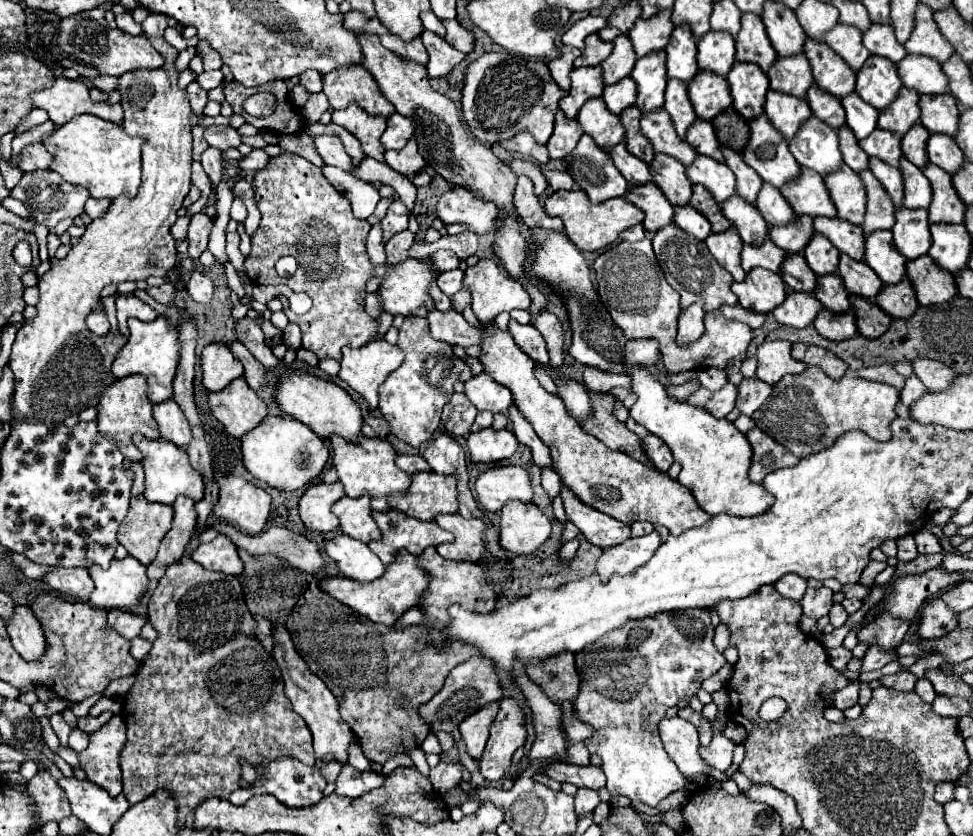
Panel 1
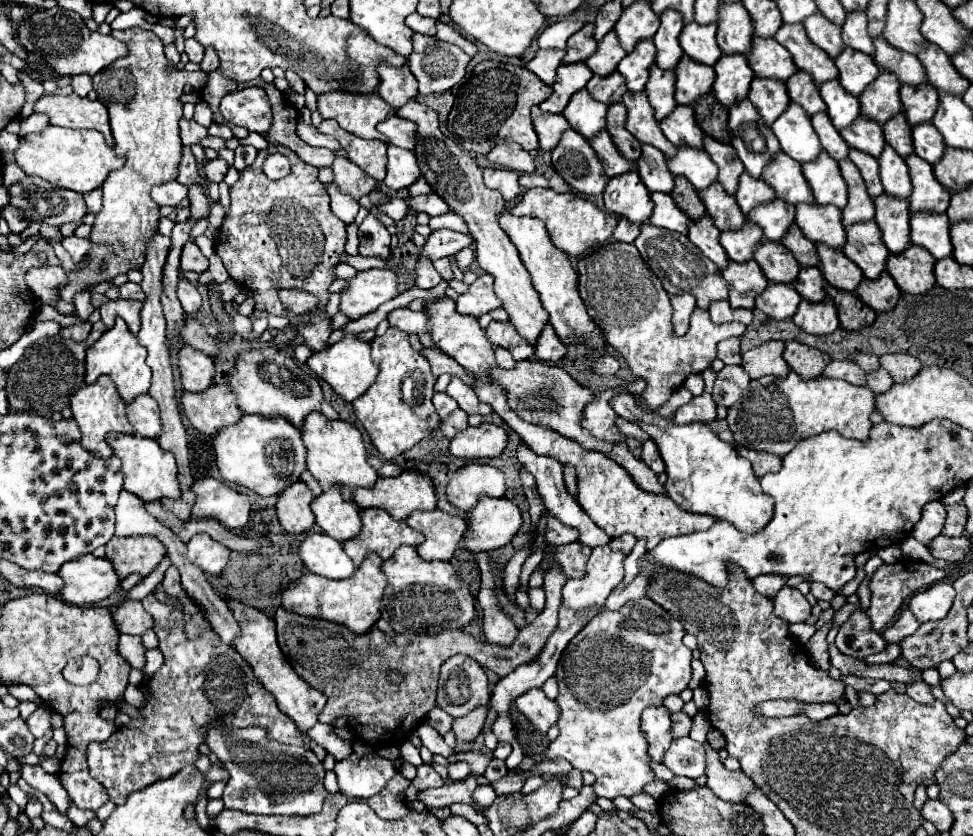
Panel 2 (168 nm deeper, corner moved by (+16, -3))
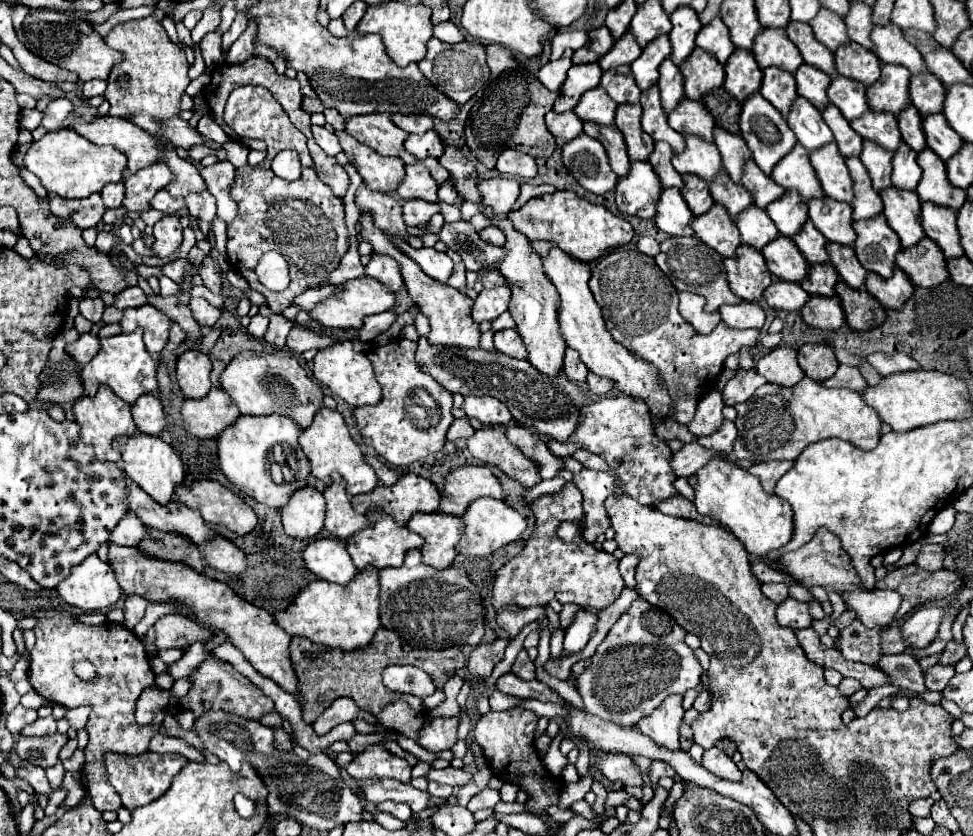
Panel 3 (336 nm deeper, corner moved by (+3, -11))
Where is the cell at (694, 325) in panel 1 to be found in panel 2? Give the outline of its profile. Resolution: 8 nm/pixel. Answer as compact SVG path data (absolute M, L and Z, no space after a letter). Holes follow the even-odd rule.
M680 294L680 296L670 296L674 316L672 316L672 326L676 336L684 336L688 332L688 320L690 314L696 308L696 298L692 294Z

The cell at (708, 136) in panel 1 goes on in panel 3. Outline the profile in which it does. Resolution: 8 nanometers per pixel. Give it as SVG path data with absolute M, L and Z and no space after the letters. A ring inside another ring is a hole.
M685 96L679 106L669 112L669 124L683 136L695 134L705 140L713 140L713 116L709 116L707 108L699 100L689 100Z

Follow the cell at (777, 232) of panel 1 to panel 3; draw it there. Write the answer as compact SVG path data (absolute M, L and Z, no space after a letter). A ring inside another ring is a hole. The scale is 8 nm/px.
M785 192L779 200L771 202L765 210L775 222L779 234L789 238L795 236L807 220L807 202L801 200L797 192Z

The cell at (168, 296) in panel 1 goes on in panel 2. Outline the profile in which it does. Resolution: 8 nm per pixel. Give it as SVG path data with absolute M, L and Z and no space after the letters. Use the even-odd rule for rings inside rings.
M126 282L126 284L120 286L120 296L122 298L136 298L136 300L141 302L146 298L144 292L142 292L142 288L138 284L132 284L132 282Z

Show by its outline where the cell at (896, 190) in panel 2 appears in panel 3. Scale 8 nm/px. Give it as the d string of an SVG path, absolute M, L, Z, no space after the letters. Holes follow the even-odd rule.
M901 142L893 156L891 182L901 190L915 190L919 180L921 180L921 168L917 164L917 154L905 142Z

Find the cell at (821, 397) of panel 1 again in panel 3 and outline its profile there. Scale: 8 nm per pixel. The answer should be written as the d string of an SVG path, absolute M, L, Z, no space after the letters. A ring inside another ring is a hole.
M807 376L791 388L765 384L747 402L735 406L735 410L737 440L733 442L731 456L743 464L797 460L807 444L825 438L841 438L863 450L873 450L881 438L881 418L863 402L859 392L847 388L825 388Z

